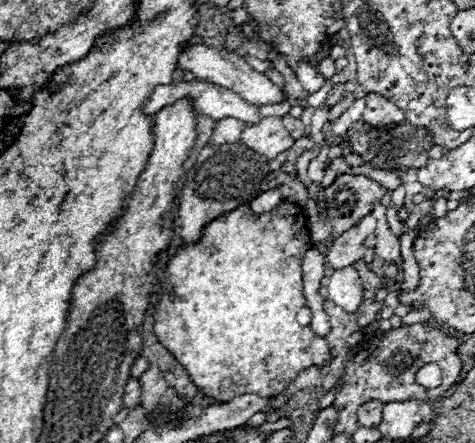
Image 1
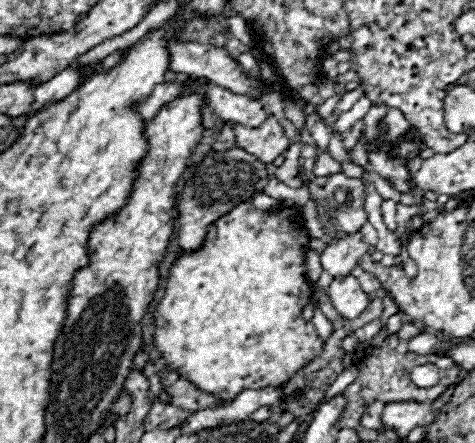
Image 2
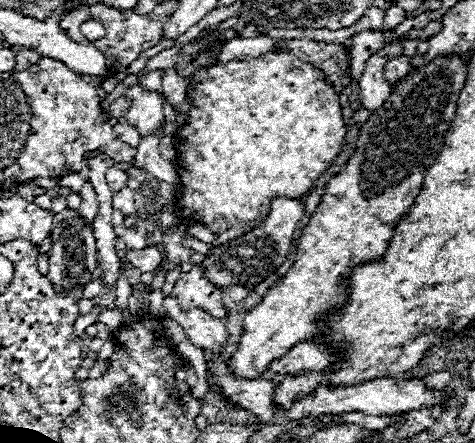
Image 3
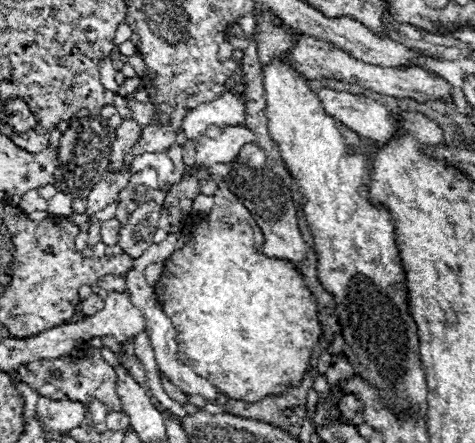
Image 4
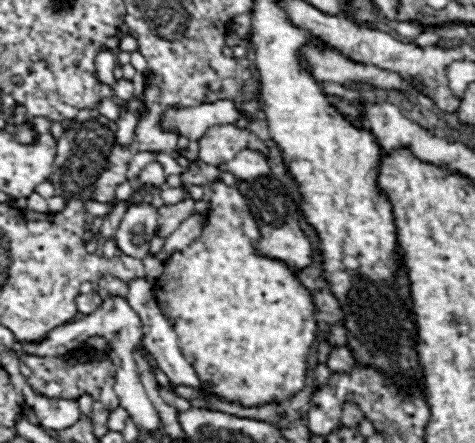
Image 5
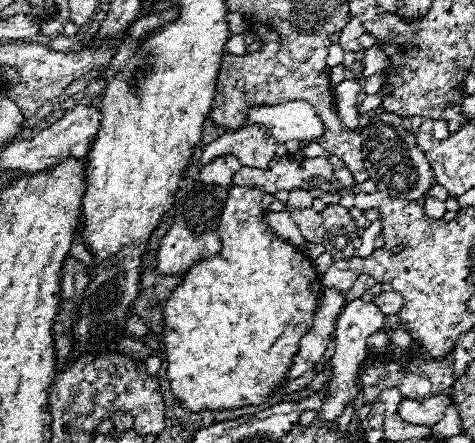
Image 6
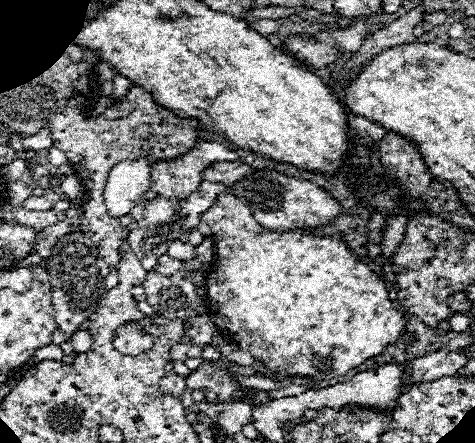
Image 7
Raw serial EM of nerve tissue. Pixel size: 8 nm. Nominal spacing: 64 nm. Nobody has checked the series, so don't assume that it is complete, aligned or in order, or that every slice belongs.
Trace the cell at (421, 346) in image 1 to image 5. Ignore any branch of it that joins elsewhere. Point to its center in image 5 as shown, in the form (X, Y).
(92, 372)

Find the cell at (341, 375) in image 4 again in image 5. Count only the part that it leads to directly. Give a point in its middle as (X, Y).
(341, 359)

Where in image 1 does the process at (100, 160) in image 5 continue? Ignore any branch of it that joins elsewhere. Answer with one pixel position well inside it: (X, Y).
(379, 113)

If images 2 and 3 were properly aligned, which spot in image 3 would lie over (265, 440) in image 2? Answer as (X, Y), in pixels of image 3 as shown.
(260, 2)

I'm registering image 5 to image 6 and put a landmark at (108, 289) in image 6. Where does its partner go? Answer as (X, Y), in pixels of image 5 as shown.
(366, 289)

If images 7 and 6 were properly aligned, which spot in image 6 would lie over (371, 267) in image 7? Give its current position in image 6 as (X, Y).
(164, 343)

